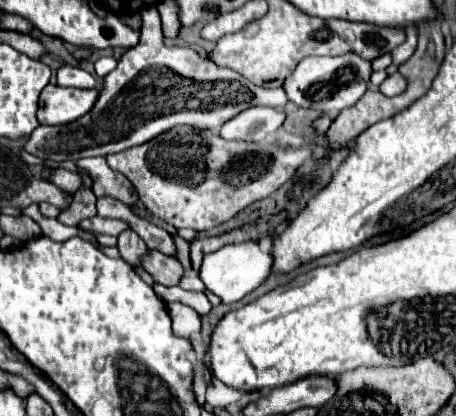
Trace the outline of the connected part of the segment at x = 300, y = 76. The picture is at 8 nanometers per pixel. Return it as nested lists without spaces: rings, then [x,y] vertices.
[[[356,54],[344,56],[308,56],[298,64],[294,74],[290,74],[284,82],[284,90],[290,102],[296,102],[304,108],[316,108],[326,114],[338,114],[344,108],[356,104],[364,92],[368,90],[372,66]]]

